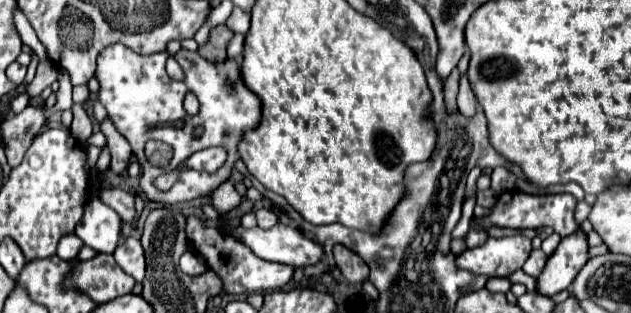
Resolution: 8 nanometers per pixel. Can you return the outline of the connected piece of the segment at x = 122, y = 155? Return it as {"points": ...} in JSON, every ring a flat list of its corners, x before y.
{"points":[[105,119,101,123,101,131,105,133,107,137,107,145,111,149,111,171,115,175,121,175,127,165,129,165,129,159,131,159,131,147,127,143,127,139,123,135,117,133,117,129,113,127,113,123,109,123,109,119]]}

